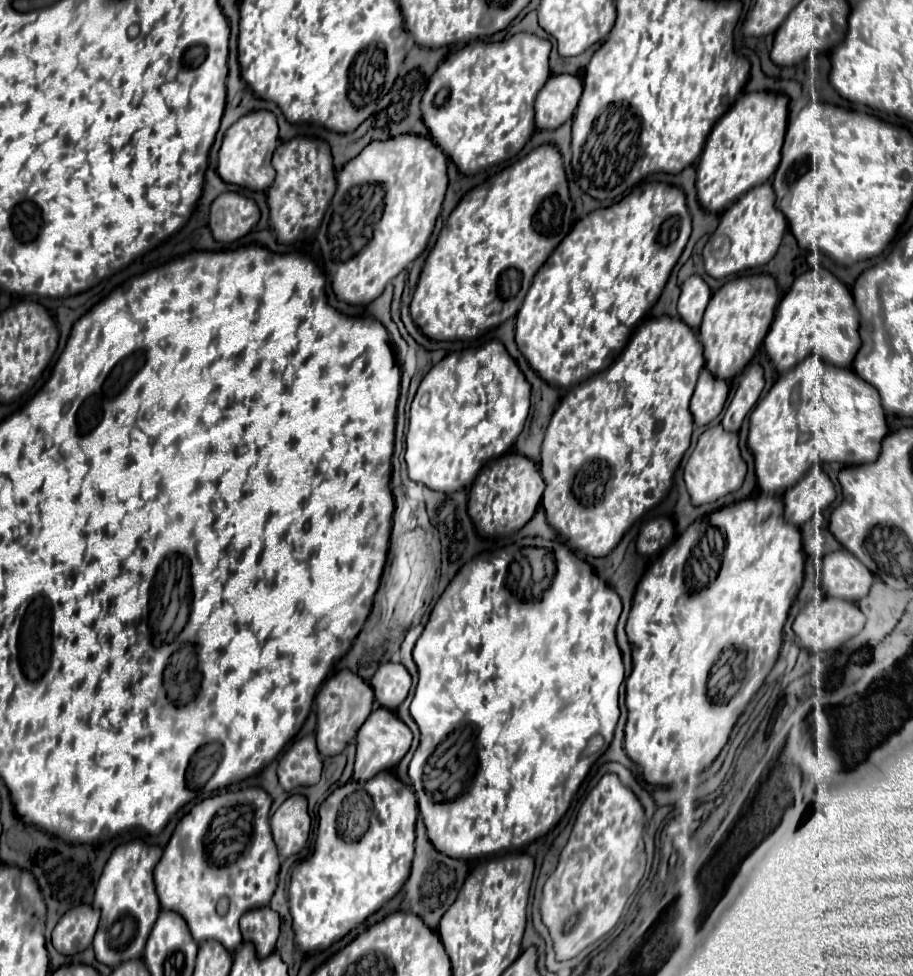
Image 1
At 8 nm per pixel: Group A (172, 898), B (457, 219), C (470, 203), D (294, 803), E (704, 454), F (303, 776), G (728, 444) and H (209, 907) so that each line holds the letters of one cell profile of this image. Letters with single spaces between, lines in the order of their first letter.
A H
B C
D
E G
F

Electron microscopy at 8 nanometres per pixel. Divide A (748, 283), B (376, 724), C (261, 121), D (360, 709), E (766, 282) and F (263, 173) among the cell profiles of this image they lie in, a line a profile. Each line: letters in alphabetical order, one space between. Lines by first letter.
A E
B
C F
D

